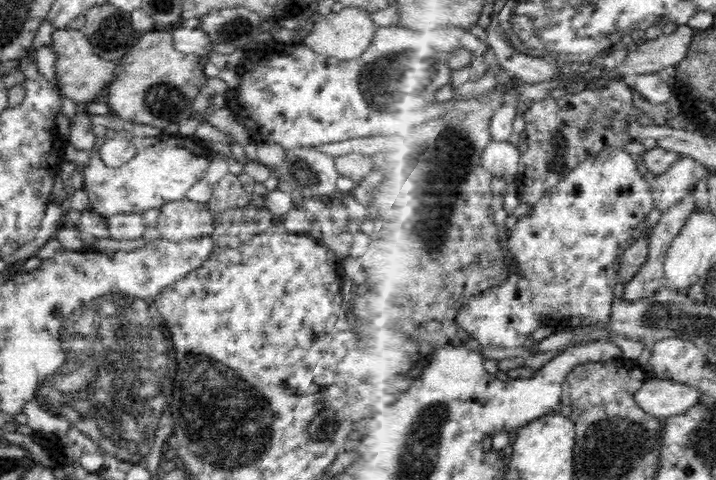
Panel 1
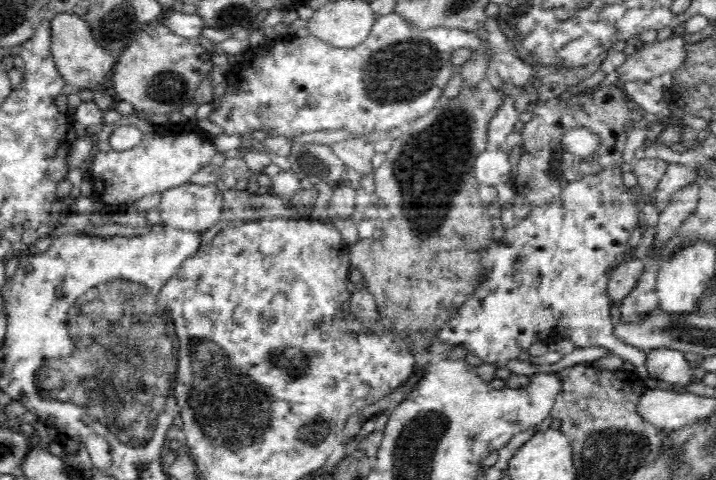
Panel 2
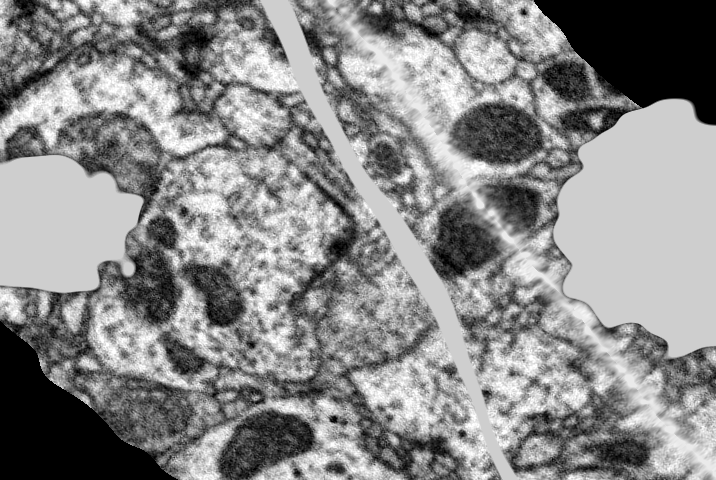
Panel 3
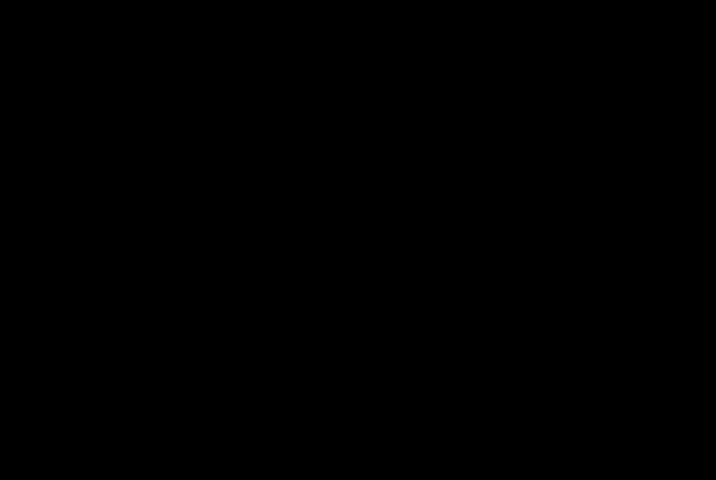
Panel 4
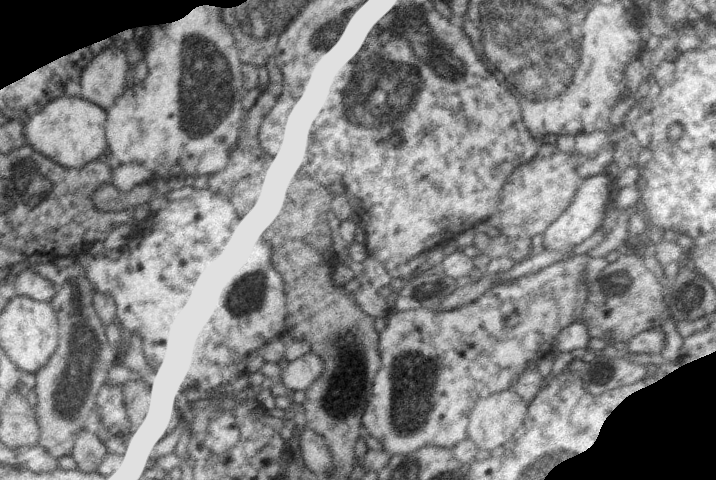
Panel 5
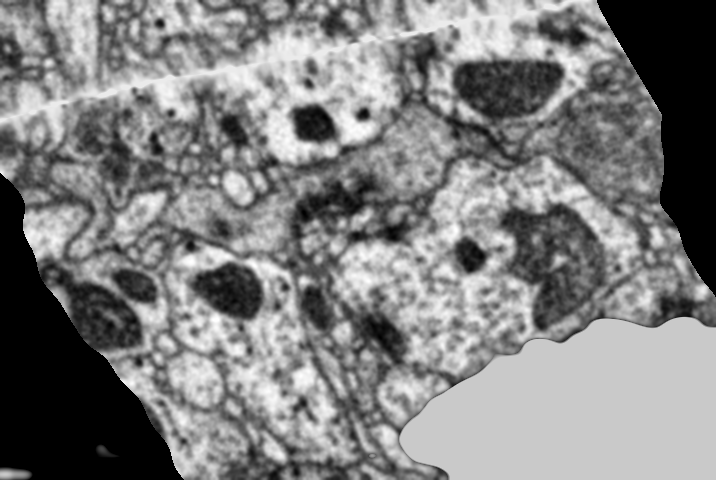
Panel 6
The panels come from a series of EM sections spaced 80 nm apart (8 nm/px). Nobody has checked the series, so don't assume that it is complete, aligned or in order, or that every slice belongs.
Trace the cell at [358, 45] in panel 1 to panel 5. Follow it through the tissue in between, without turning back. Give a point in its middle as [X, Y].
[493, 420]

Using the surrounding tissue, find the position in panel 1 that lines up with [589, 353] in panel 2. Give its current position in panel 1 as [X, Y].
[594, 340]

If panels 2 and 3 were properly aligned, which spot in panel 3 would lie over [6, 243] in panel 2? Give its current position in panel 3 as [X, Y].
[83, 22]

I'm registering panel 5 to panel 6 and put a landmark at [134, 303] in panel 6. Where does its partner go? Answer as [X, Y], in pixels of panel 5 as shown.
[425, 478]

